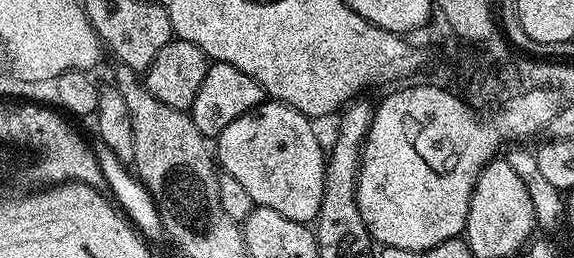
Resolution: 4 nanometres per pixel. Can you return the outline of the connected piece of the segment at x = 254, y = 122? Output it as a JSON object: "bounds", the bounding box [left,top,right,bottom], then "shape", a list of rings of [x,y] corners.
{"bounds":[214,100,325,224],"shape":[[[265,100],[250,112],[238,116],[234,124],[226,124],[219,138],[214,142],[214,154],[218,166],[227,177],[238,180],[246,192],[250,192],[253,203],[266,208],[274,208],[274,212],[282,212],[282,216],[290,216],[290,220],[298,220],[305,224],[315,223],[318,212],[322,208],[324,195],[325,147],[320,147],[320,138],[316,135],[313,119],[302,112],[290,108],[284,102]]]}

